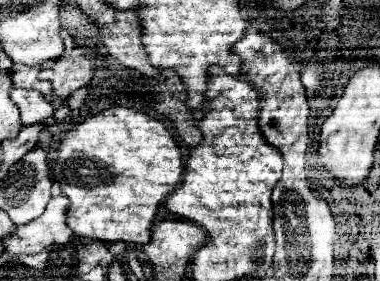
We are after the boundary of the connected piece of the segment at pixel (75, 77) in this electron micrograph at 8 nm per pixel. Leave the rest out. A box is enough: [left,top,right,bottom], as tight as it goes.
[42,28,94,99]

